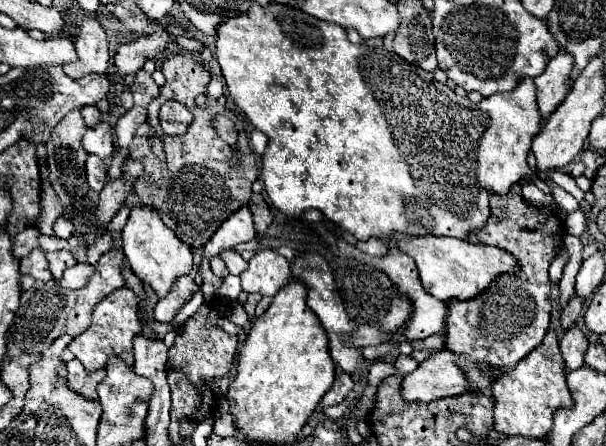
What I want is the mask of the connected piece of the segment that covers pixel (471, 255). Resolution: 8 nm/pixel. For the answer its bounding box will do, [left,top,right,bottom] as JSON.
[394,234,516,300]

